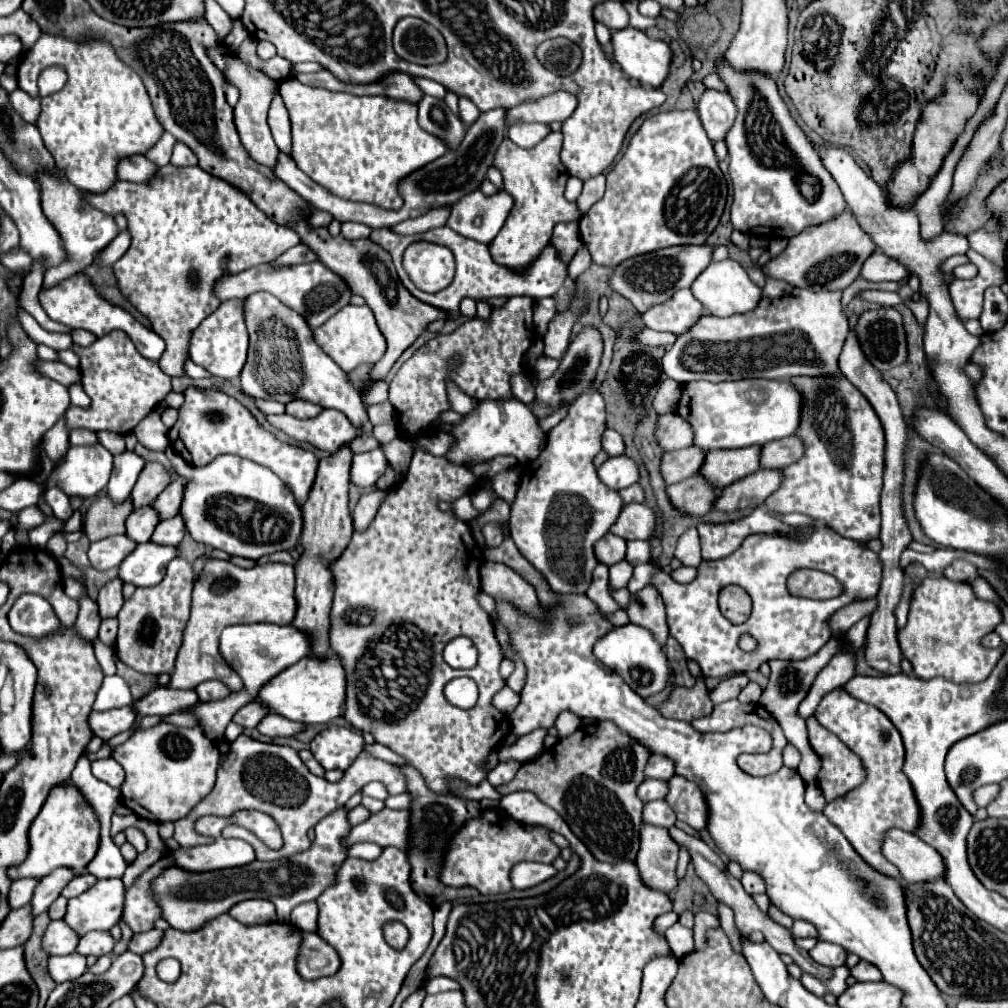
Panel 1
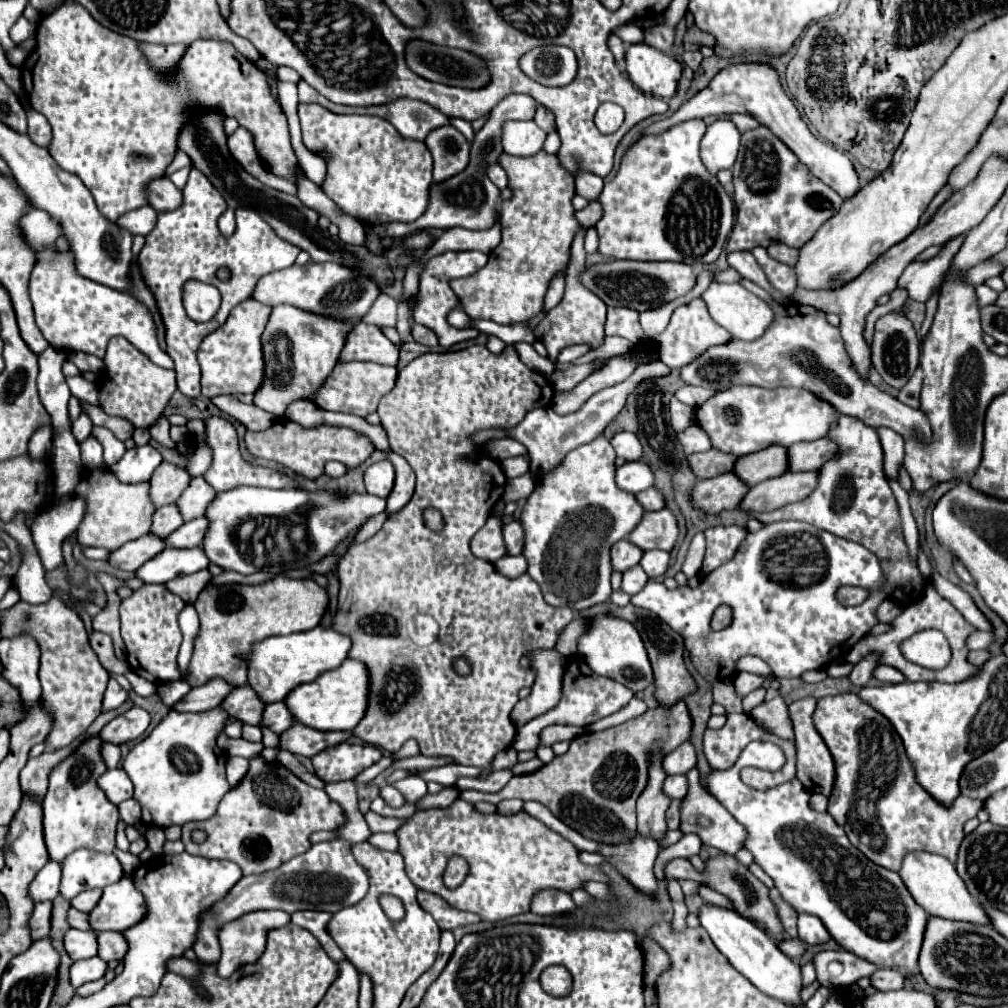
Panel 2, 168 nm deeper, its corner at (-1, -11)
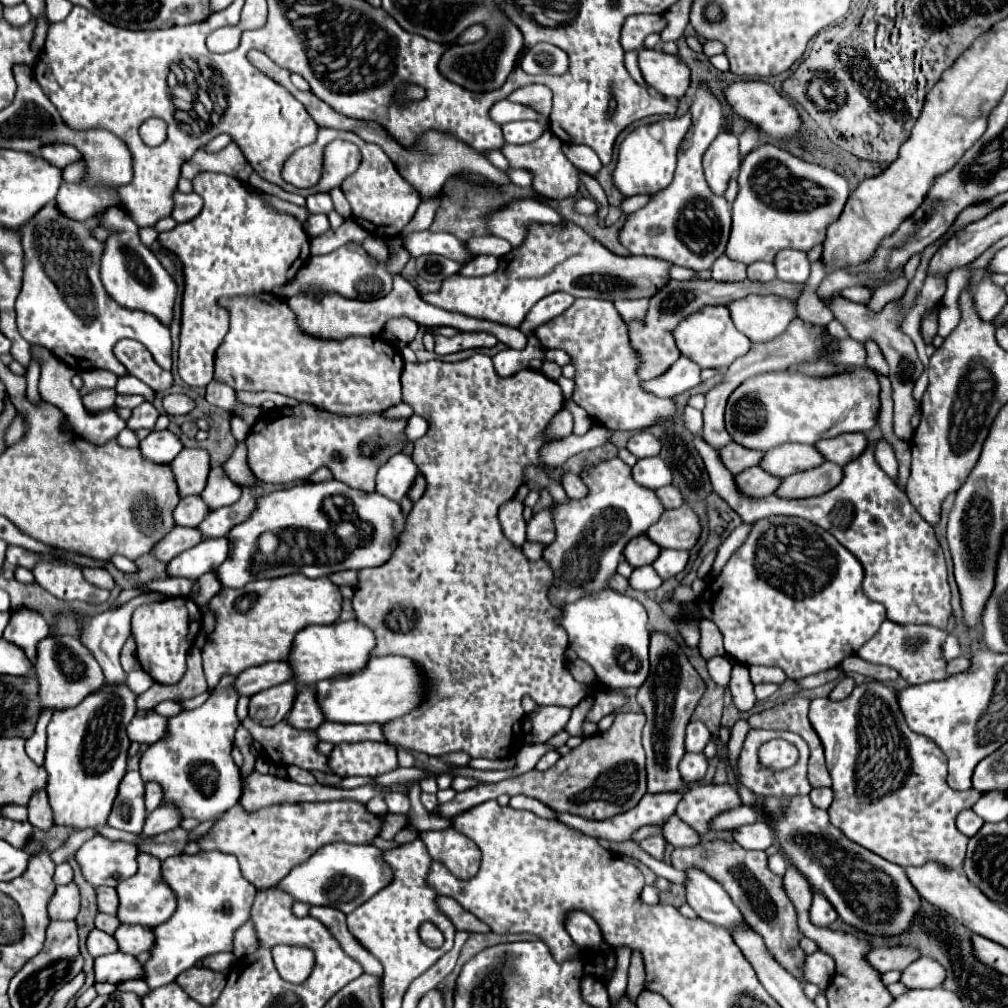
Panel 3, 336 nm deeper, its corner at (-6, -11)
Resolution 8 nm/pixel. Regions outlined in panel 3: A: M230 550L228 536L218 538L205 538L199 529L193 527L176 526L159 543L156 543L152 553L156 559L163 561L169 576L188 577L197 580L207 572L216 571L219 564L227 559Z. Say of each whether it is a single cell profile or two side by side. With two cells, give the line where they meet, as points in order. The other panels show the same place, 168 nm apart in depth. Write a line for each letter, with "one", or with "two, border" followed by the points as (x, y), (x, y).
A: two, border (206, 538), (187, 550), (183, 550), (167, 563)

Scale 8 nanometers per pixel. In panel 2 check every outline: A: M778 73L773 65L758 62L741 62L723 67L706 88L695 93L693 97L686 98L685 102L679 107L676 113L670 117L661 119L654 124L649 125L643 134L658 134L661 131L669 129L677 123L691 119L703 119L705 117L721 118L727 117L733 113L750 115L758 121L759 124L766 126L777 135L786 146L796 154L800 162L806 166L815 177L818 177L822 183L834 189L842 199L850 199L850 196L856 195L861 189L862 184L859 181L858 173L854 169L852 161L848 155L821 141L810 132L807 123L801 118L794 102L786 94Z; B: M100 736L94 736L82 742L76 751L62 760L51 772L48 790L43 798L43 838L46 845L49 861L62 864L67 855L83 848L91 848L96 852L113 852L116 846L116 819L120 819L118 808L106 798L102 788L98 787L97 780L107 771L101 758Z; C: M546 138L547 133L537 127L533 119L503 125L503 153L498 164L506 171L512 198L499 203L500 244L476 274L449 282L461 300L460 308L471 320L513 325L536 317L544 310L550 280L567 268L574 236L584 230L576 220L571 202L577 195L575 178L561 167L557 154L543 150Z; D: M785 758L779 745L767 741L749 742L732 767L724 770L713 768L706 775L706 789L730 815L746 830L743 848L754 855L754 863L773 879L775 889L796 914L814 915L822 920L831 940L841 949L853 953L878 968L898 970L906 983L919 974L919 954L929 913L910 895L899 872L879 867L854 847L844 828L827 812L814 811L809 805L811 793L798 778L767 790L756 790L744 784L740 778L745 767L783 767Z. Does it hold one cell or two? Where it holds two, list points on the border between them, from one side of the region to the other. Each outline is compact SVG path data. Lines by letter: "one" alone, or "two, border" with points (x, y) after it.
A: one
B: one
C: two, border (542, 150), (538, 149), (529, 156), (503, 152)
D: one

